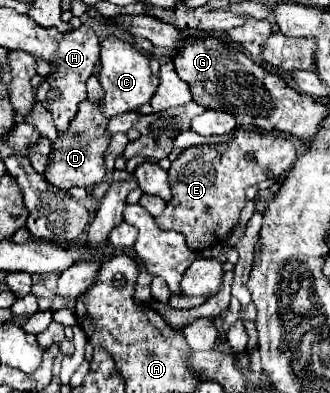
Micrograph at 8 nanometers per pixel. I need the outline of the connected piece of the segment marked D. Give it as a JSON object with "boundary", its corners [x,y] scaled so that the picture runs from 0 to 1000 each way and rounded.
{"boundary":[[[282,188],[264,204],[264,239],[270,239],[270,249],[239,265],[239,285],[215,305],[209,326],[197,336],[179,336],[173,356],[161,366],[155,412],[136,433],[136,458],[142,458],[142,468],[155,468],[167,478],[221,478],[221,473],[276,478],[276,473],[300,468],[324,443],[312,397],[336,361],[336,341],[324,336],[330,300],[312,295],[312,285],[306,285],[312,224],[294,204],[294,188]]]}

